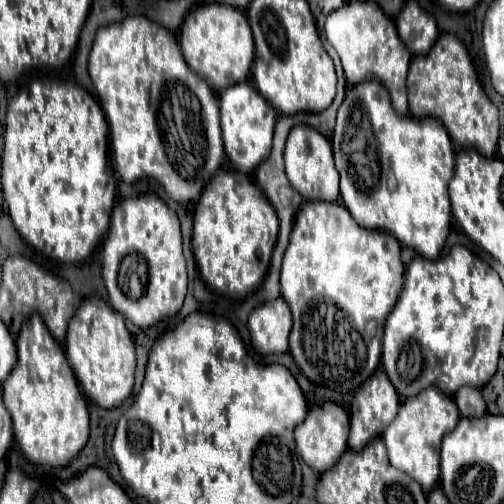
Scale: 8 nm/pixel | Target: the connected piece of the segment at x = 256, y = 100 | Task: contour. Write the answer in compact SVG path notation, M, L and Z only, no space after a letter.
M247 82L225 88L219 94L219 108L221 108L221 136L225 144L225 154L237 172L249 176L271 154L271 140L277 122L277 112Z

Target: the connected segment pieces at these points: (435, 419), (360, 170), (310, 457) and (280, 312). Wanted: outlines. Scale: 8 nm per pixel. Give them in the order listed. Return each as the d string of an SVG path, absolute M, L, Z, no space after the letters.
M427 388L415 398L407 398L397 418L387 426L383 434L383 442L387 444L389 460L393 468L407 472L417 484L421 484L423 492L431 492L439 480L439 452L441 452L441 438L455 428L459 422L459 410L451 396L439 392L437 388Z
M373 80L347 90L347 96L337 112L331 146L335 166L341 174L341 200L351 212L353 220L361 228L389 232L407 248L419 252L429 260L435 260L449 234L451 206L447 184L455 168L453 144L443 124L435 118L415 120L409 116L399 116L391 106L389 92Z
M325 402L323 406L313 406L307 414L307 418L295 428L295 442L297 442L297 452L299 456L319 474L327 472L335 460L347 450L347 432L349 432L349 416L347 412L333 404Z
M283 298L255 308L249 316L249 336L253 348L261 354L287 352L287 338L291 332L291 310Z

